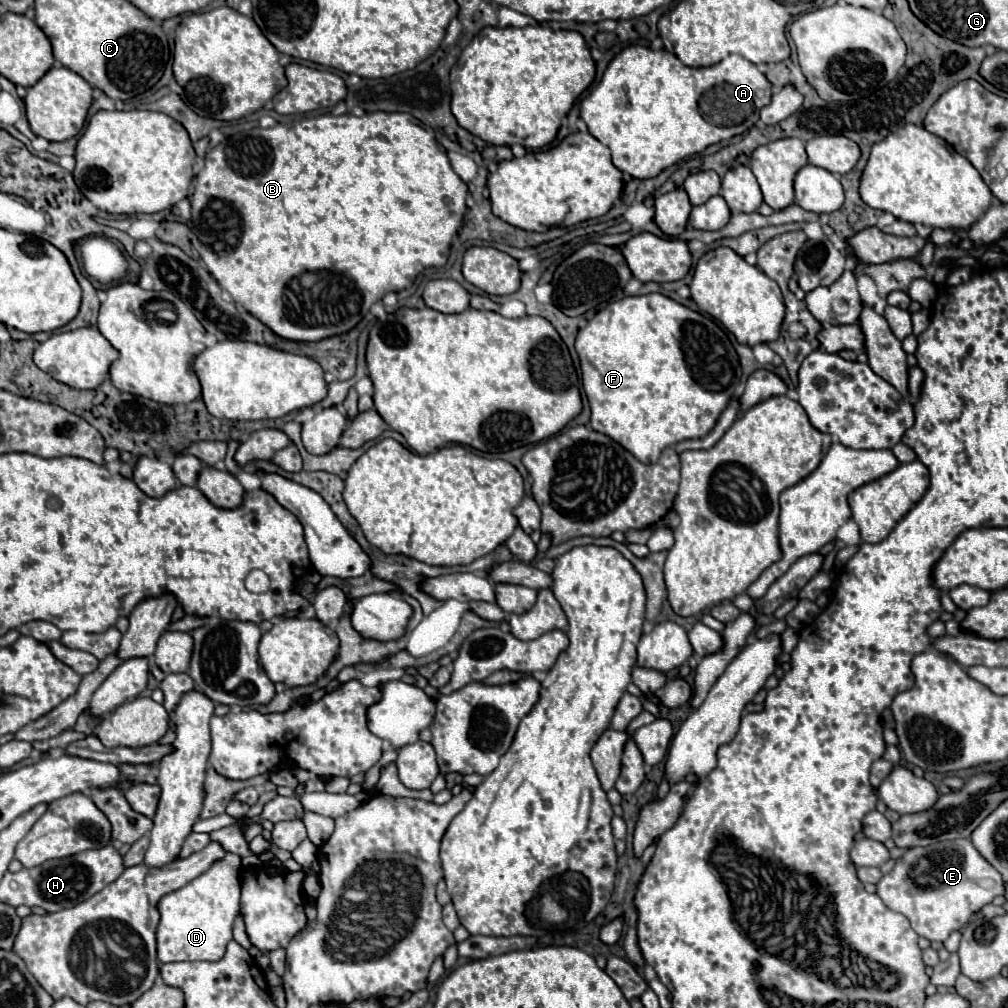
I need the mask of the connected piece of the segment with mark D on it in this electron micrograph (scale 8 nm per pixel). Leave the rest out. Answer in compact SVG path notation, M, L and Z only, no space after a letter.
M227 854L215 862L205 874L187 882L183 888L167 894L159 902L161 922L157 928L159 962L181 960L221 960L231 936L231 926L239 914L241 856Z

